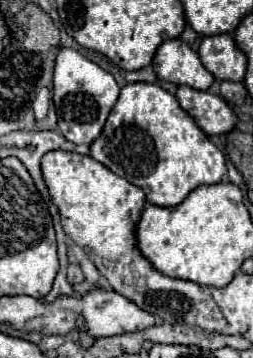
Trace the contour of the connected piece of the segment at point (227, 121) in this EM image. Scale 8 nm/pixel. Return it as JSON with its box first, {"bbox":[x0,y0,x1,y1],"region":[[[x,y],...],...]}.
{"bbox":[176,86,236,136],"region":[[[178,86],[176,100],[192,116],[196,126],[200,126],[208,136],[226,134],[236,126],[232,108],[216,94],[192,90],[190,86]]]}

